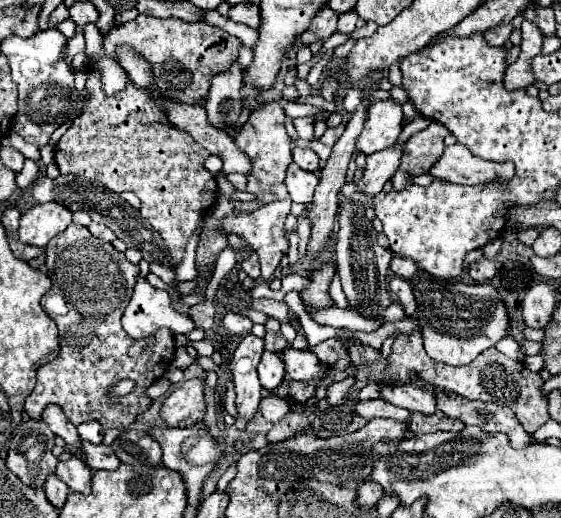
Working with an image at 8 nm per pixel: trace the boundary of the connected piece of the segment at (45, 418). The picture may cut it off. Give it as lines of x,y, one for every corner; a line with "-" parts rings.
48,404
48,406
44,408
44,412
42,412
42,422
44,422
54,434
62,436
62,438
66,440
66,444
74,446
74,452
72,452
74,456
82,458
82,454
80,454
80,450
78,450
78,440
80,440
80,436
78,436
78,432
76,432
76,428
68,422
68,418
62,414
62,408
60,408
58,404

